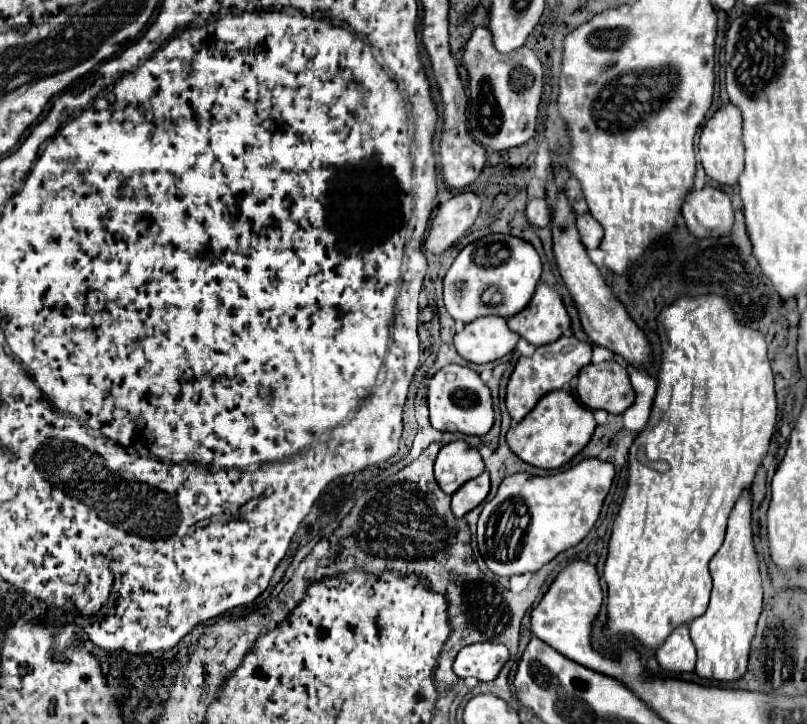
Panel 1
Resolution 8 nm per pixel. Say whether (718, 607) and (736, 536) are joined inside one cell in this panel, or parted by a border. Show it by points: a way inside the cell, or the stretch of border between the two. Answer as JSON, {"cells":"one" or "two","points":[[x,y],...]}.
{"cells":"one","points":[[732,606]]}

